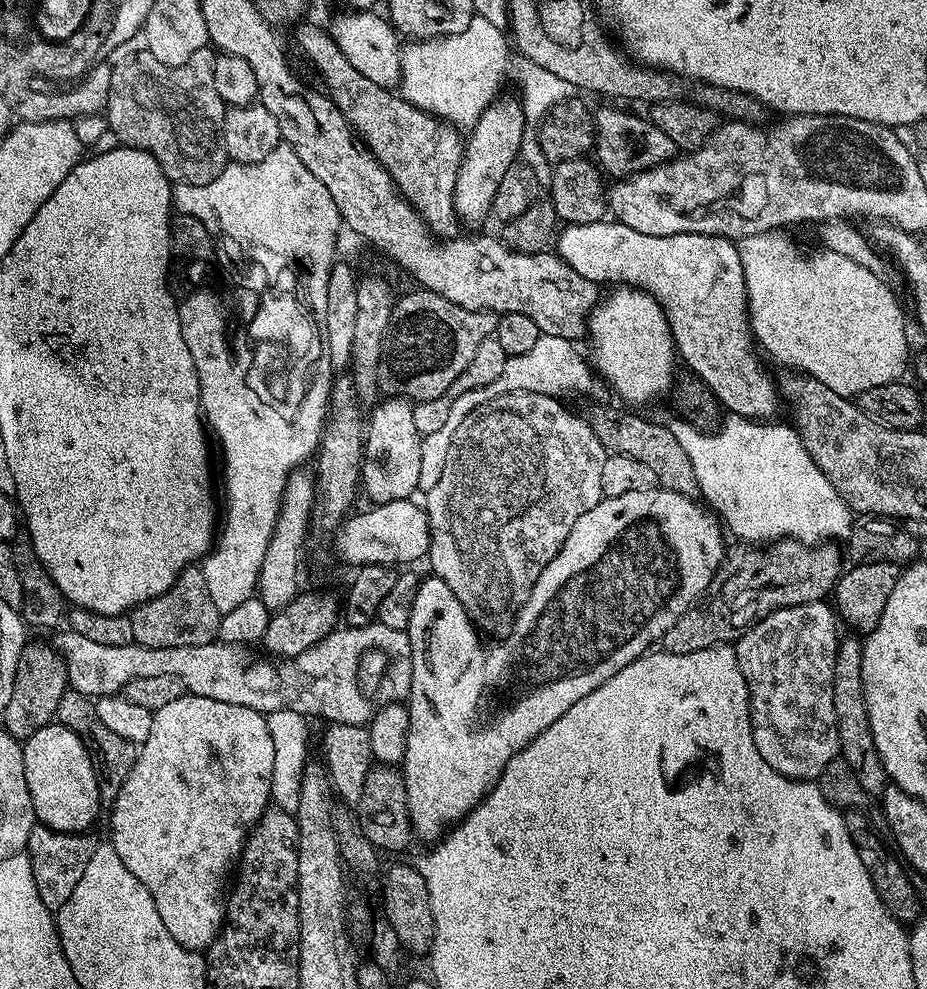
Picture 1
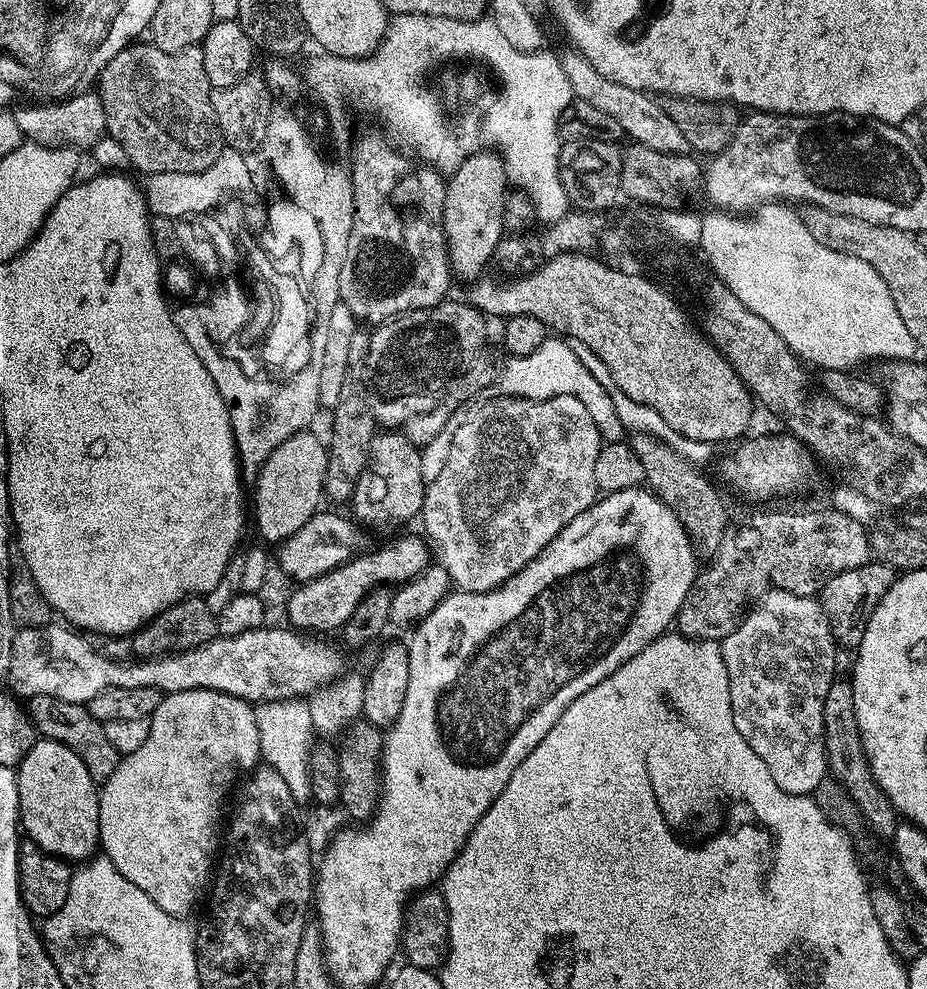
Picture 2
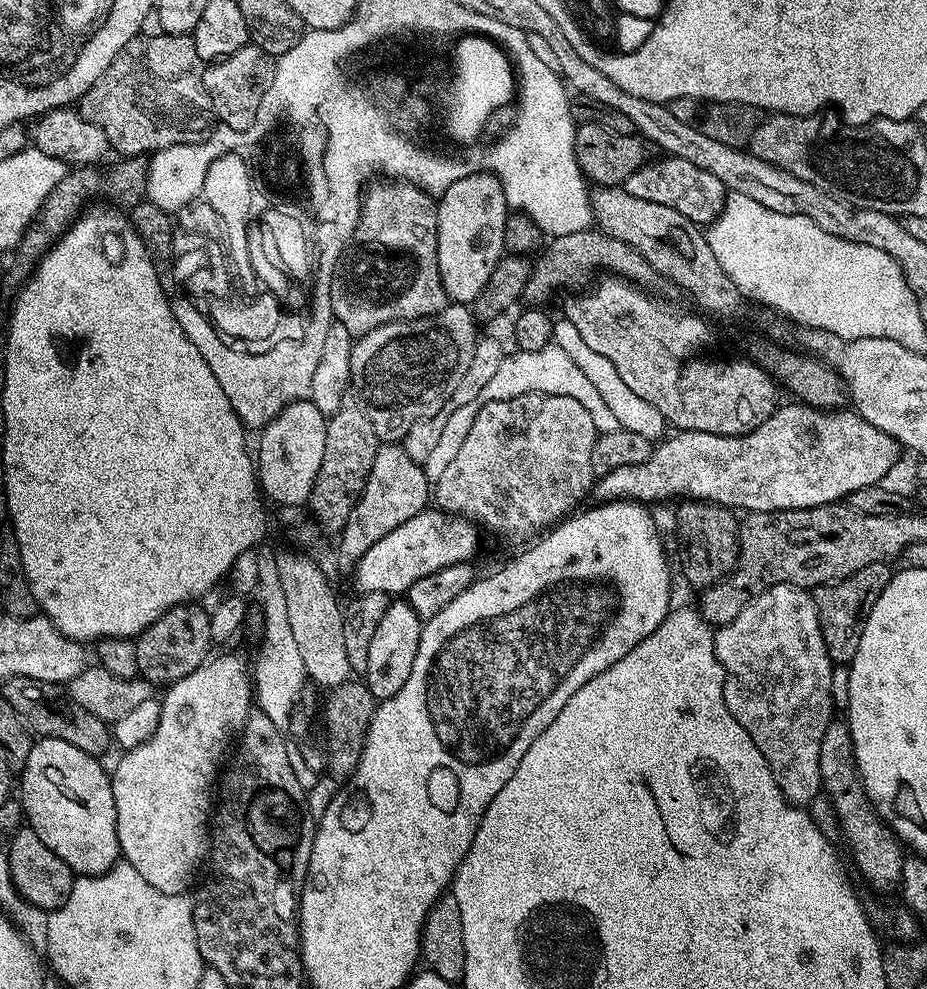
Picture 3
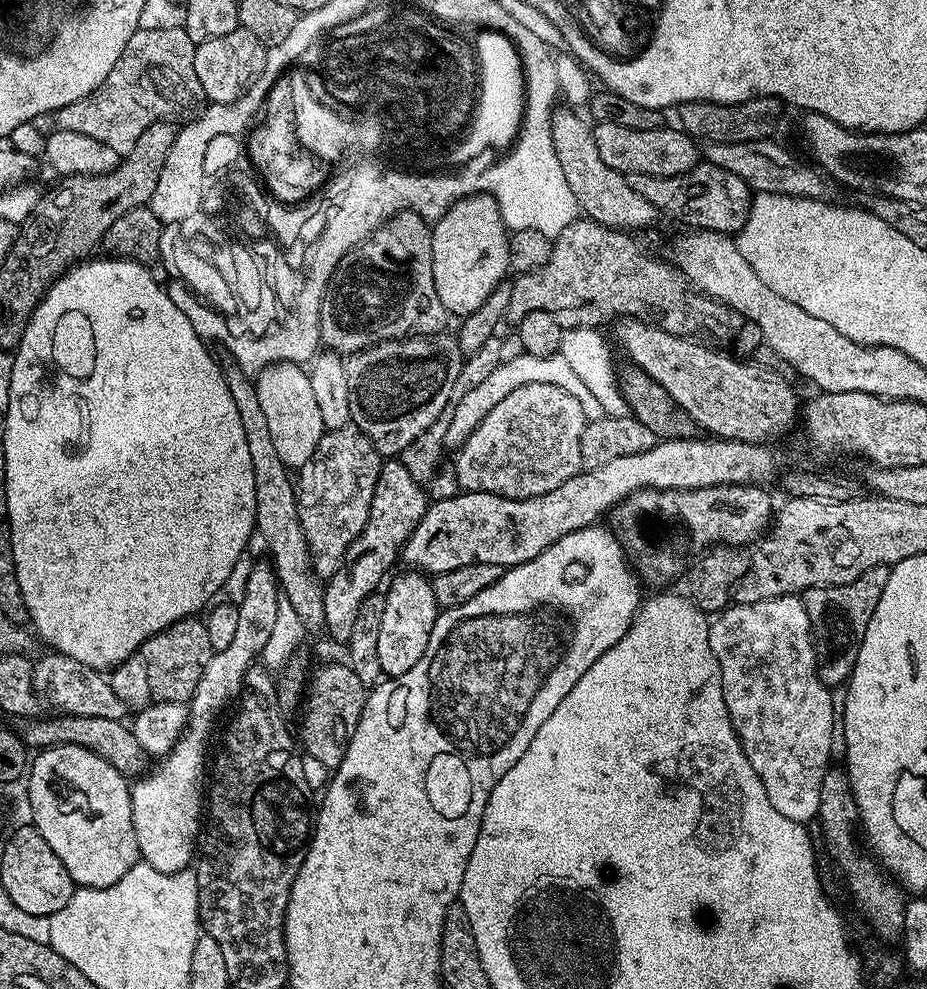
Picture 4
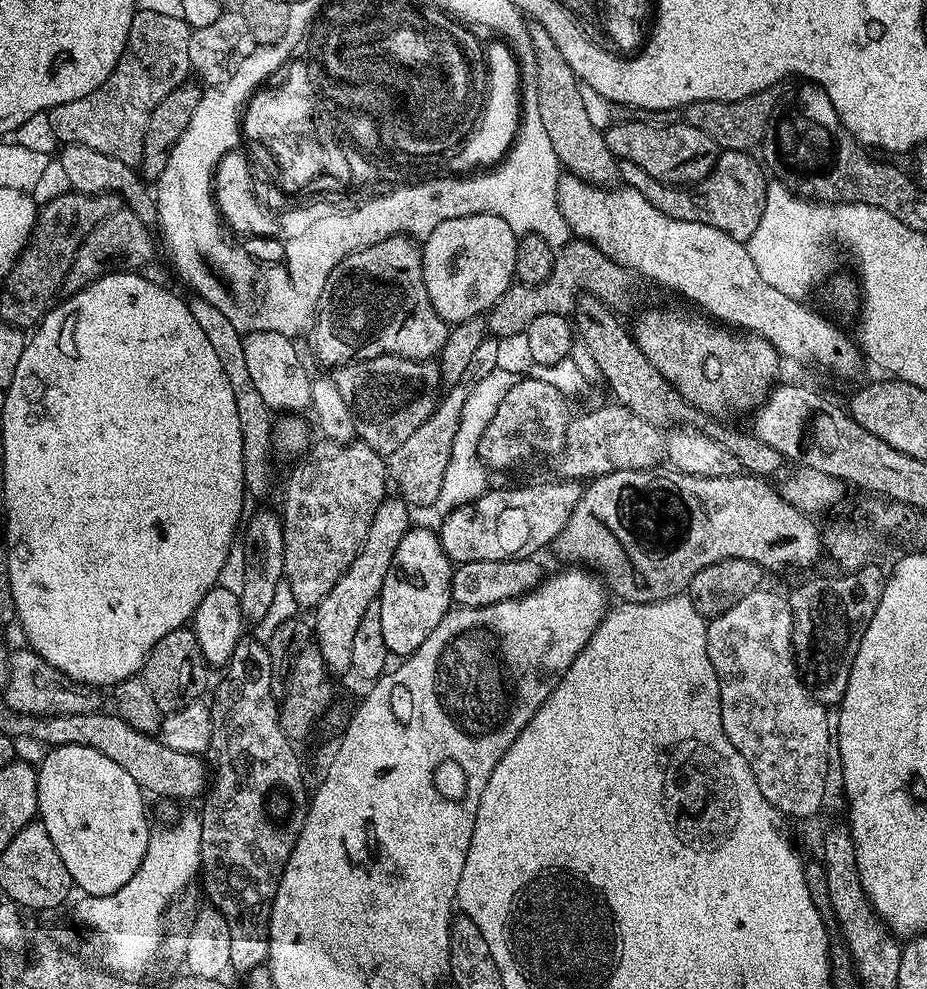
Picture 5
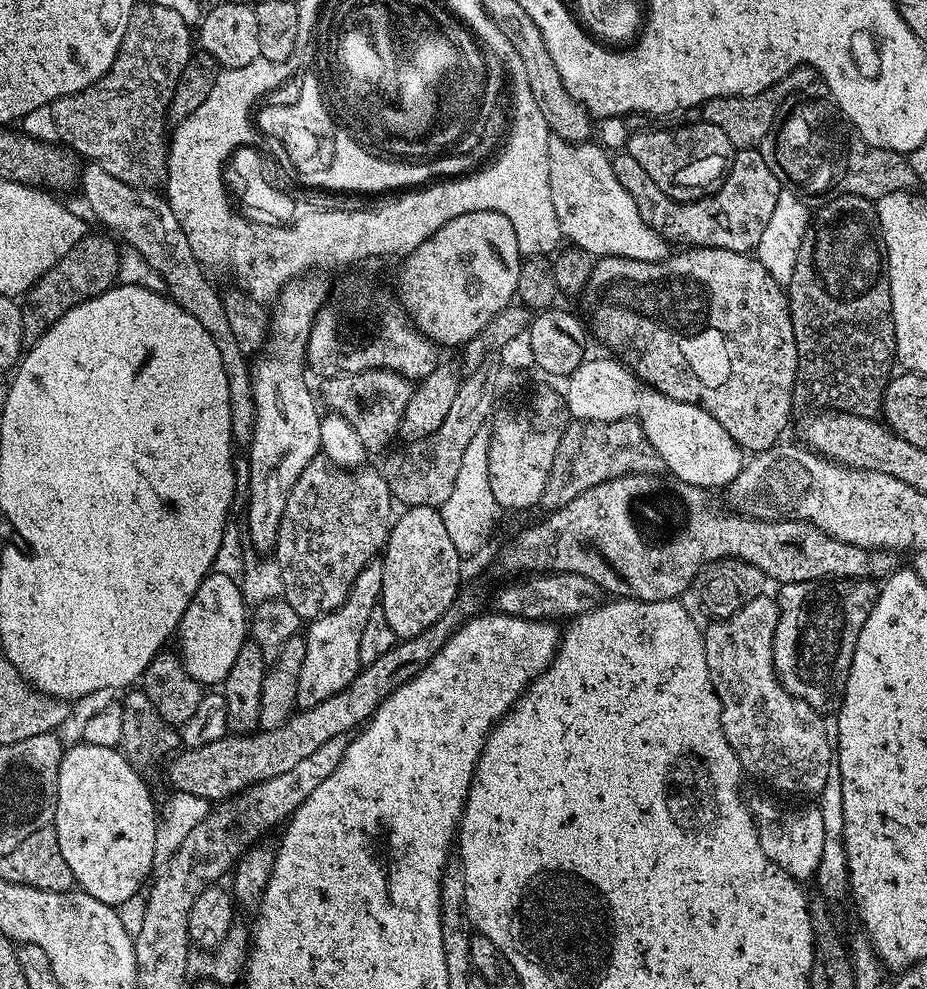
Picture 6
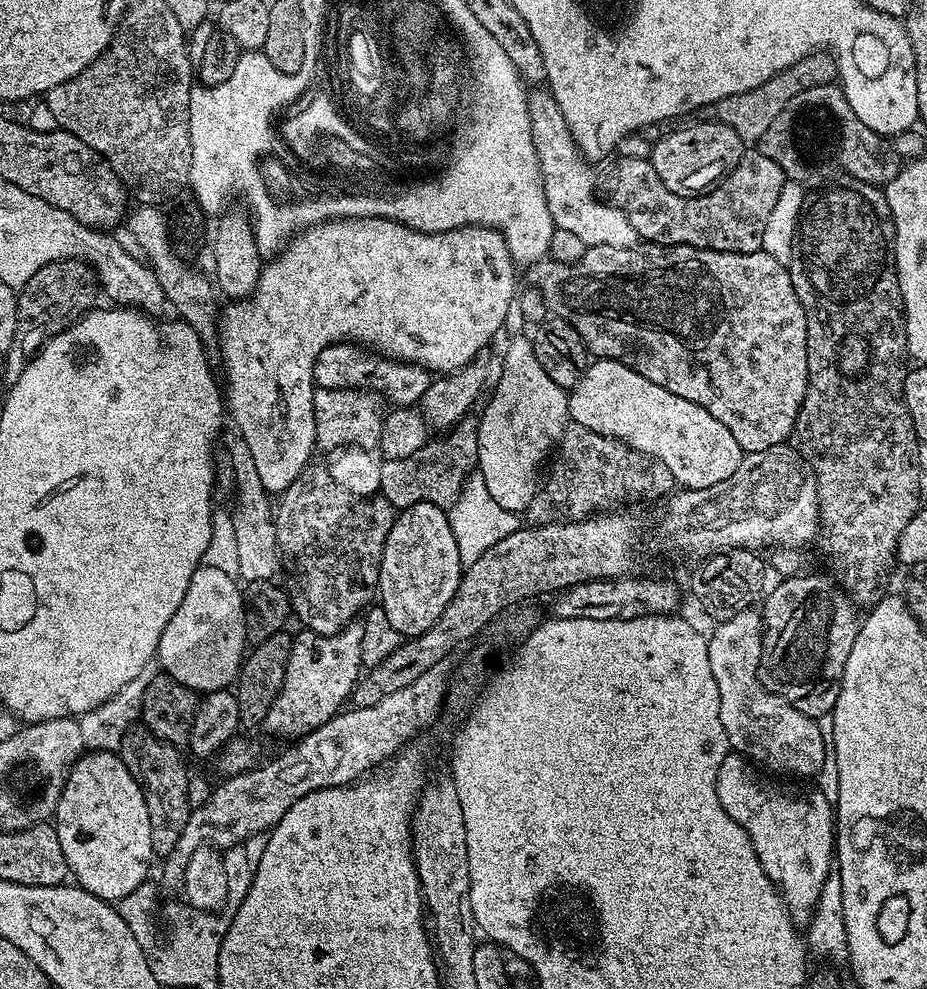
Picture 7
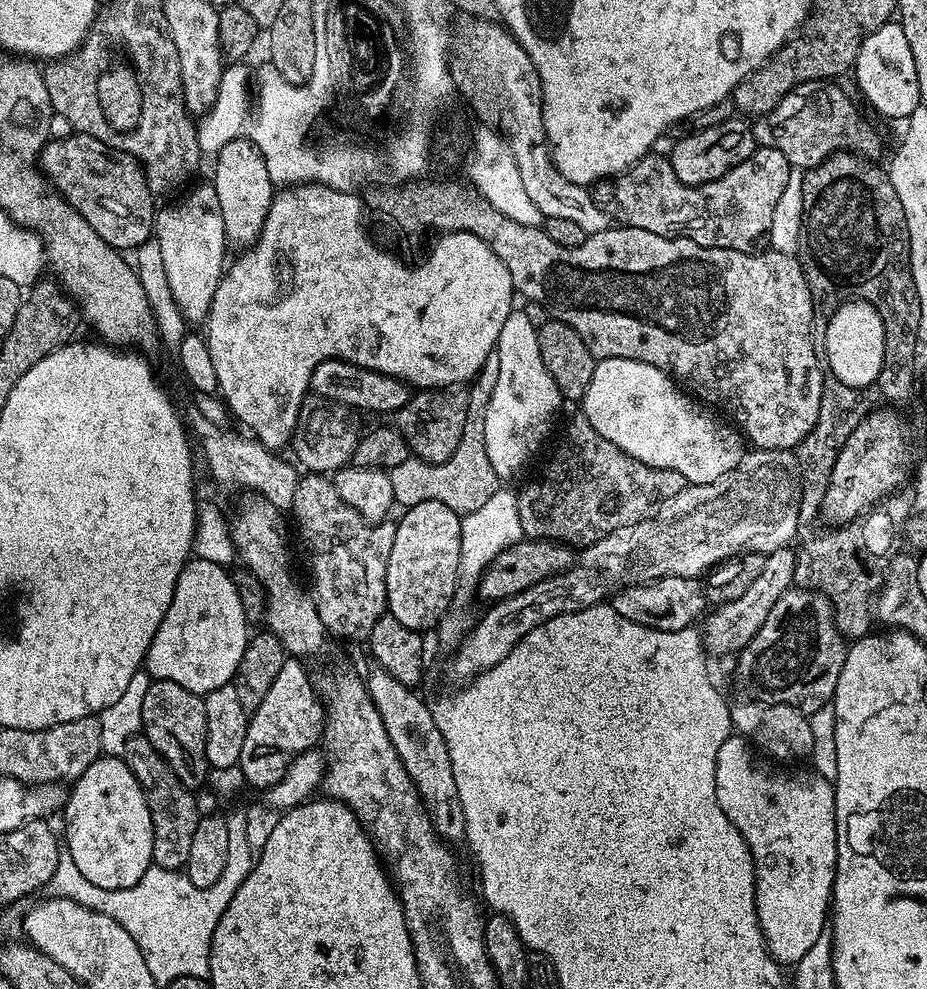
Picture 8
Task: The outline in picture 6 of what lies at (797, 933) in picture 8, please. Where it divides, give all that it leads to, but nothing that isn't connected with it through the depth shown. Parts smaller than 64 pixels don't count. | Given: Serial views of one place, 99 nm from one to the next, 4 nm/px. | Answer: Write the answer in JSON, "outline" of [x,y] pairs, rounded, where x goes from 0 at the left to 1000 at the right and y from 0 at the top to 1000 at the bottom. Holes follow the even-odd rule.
{"outline":[[[810,809],[806,815],[816,826],[818,851],[826,859],[826,868],[838,874],[848,884],[864,892],[875,891],[886,871],[887,851],[890,842],[887,837],[887,819],[876,811],[863,811],[860,817],[849,817],[846,813],[836,813],[833,809]]]}

